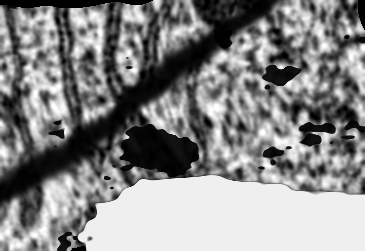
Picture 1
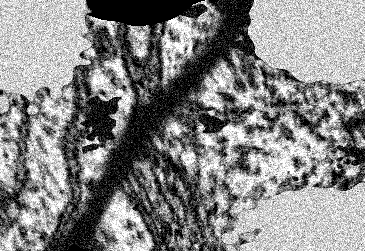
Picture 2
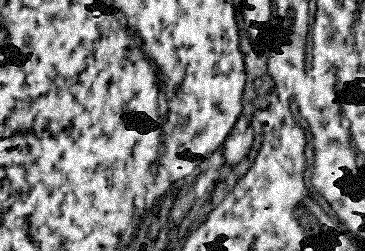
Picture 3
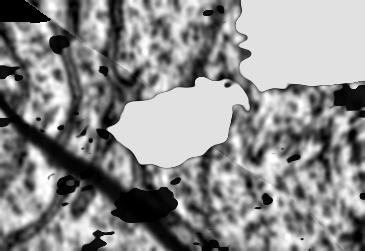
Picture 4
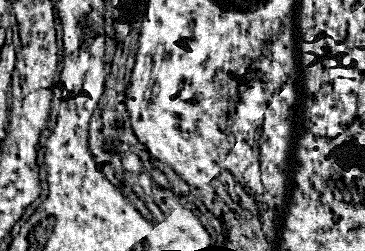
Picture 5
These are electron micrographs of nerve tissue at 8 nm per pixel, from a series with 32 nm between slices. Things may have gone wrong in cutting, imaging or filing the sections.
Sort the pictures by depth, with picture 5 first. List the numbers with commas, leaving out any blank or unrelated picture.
5, 2, 3, 1, 4

